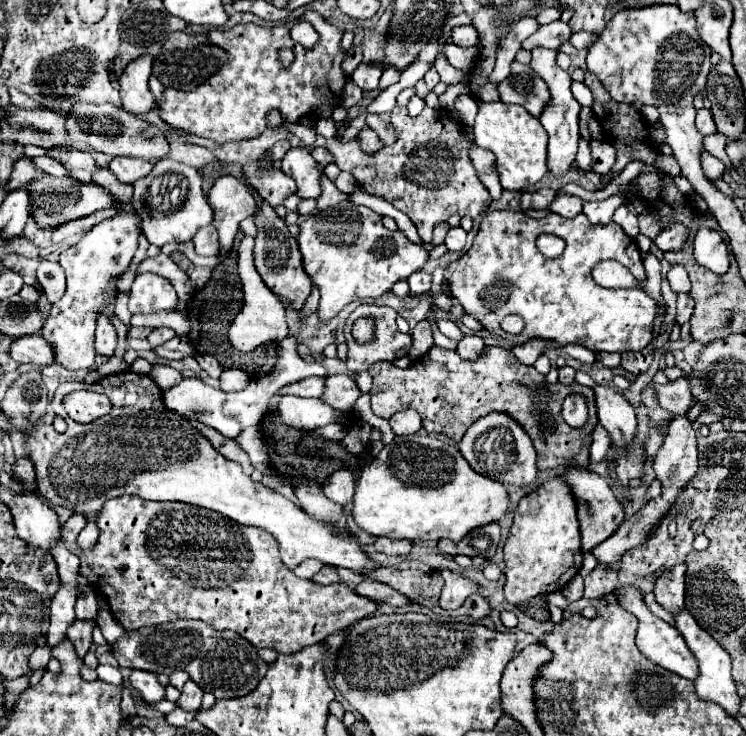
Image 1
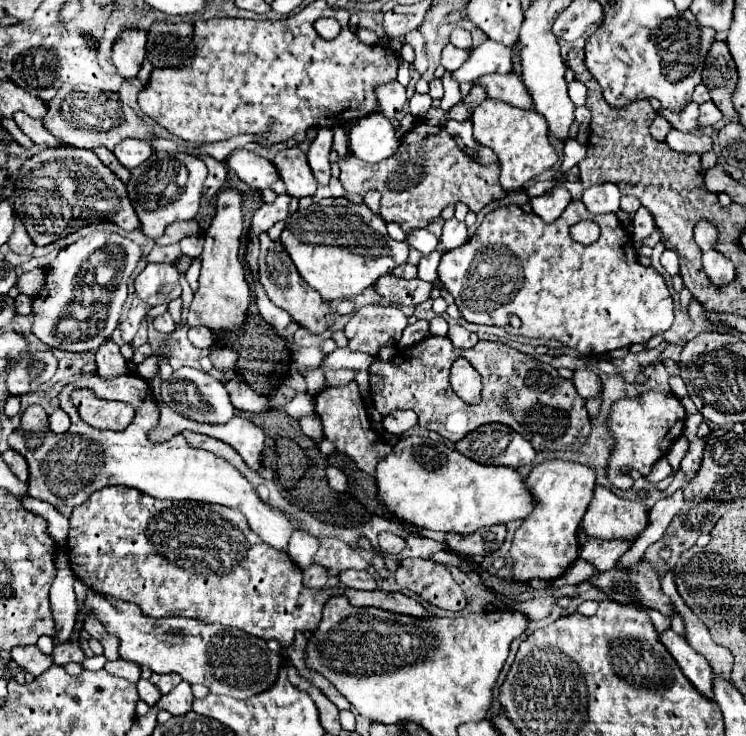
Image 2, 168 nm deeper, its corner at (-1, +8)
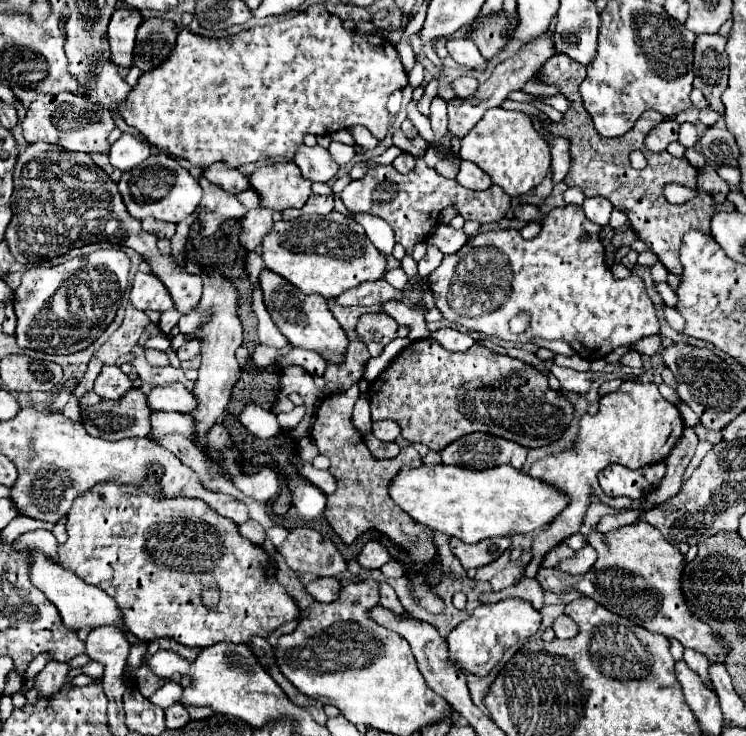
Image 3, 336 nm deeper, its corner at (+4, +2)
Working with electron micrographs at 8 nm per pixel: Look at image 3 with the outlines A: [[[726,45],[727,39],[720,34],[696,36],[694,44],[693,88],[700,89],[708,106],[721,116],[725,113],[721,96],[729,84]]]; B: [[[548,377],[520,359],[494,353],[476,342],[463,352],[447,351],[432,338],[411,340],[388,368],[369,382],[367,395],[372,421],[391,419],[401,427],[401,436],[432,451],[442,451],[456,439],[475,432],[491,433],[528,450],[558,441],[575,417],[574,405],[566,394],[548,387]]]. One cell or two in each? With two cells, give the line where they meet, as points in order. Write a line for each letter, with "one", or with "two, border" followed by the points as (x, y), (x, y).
A: one
B: one

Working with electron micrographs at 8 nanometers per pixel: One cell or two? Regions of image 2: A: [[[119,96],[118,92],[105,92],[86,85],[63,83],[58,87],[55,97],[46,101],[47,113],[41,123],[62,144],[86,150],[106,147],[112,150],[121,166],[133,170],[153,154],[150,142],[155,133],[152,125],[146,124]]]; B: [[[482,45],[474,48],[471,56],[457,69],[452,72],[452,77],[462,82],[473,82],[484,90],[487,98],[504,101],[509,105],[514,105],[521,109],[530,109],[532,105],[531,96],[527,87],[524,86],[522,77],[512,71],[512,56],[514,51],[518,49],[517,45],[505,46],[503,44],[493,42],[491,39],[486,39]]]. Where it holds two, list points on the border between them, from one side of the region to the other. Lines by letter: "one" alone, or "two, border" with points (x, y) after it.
A: two, border (149, 142), (140, 138), (128, 137), (120, 141), (112, 150)
B: two, border (510, 72), (481, 74), (473, 82)

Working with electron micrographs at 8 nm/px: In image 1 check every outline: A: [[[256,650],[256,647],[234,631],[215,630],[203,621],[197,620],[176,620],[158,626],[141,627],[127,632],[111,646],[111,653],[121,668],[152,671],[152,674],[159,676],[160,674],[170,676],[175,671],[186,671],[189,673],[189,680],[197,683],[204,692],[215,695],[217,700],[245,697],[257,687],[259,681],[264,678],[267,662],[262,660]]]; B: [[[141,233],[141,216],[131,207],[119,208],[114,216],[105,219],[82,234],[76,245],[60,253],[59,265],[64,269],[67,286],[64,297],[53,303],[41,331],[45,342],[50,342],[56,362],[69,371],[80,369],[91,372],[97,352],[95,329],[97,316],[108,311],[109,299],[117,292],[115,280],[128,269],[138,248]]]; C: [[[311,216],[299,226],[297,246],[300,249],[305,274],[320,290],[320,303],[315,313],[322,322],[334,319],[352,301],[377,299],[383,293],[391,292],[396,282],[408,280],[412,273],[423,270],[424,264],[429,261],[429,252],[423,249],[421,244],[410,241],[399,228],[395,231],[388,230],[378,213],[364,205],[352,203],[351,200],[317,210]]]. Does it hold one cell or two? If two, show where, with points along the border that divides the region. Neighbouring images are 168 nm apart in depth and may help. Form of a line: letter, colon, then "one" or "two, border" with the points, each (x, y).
A: one
B: one
C: one

